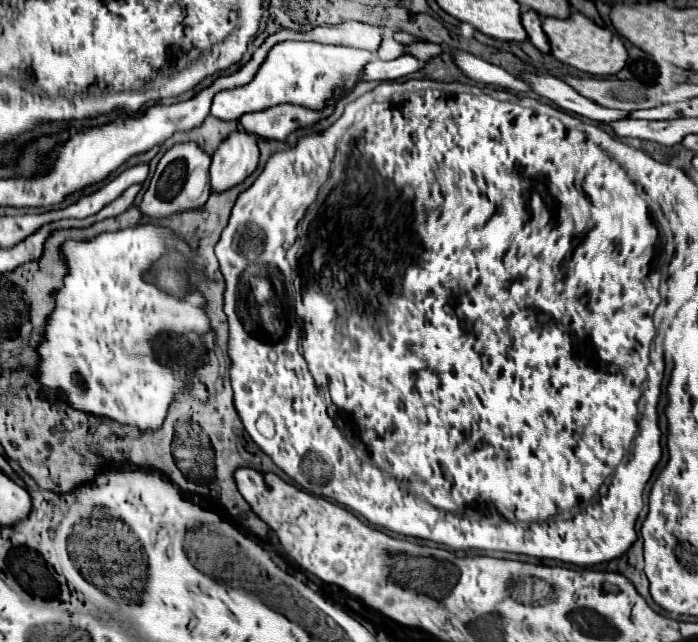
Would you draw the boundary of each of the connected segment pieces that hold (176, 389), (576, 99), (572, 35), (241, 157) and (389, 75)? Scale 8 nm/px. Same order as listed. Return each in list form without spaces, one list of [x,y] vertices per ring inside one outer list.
[[[139,225],[115,233],[103,233],[93,241],[93,249],[81,249],[85,241],[67,241],[63,245],[63,255],[69,263],[69,275],[65,277],[65,285],[61,291],[55,293],[57,309],[51,313],[45,333],[45,343],[39,347],[39,383],[43,385],[43,393],[49,401],[59,397],[59,393],[65,393],[65,399],[71,407],[79,411],[87,411],[93,415],[109,417],[123,425],[137,425],[139,429],[159,429],[171,401],[183,393],[185,389],[191,389],[191,393],[205,401],[207,389],[199,383],[197,373],[191,369],[187,371],[191,381],[185,381],[181,375],[175,373],[175,367],[171,363],[159,363],[153,357],[153,351],[149,347],[149,341],[155,339],[161,331],[165,333],[206,333],[211,329],[210,320],[203,305],[205,299],[199,291],[191,291],[185,299],[175,299],[163,291],[159,291],[155,285],[145,281],[145,275],[149,273],[151,265],[163,257],[169,251],[179,251],[187,257],[193,257],[195,251],[175,237],[169,229],[155,227],[155,225]]]
[[[525,73],[525,79],[539,97],[555,101],[565,111],[571,111],[571,113],[577,113],[577,115],[583,115],[587,119],[595,119],[601,123],[613,123],[613,121],[621,121],[621,119],[629,117],[629,111],[599,107],[597,103],[583,99],[575,89],[571,89],[567,83],[563,83],[561,79],[557,79],[553,75],[545,77],[545,75],[537,75],[537,73]]]
[[[573,11],[567,19],[553,19],[553,17],[543,17],[543,31],[549,37],[551,43],[551,55],[565,63],[571,65],[583,73],[595,75],[595,77],[611,77],[617,75],[627,59],[629,53],[621,41],[619,35],[615,35],[611,29],[607,27],[599,27],[597,23],[593,23],[591,19],[587,19],[585,15],[581,15],[579,11]]]
[[[231,133],[211,157],[211,191],[223,193],[247,179],[259,165],[257,137],[251,133]]]
[[[401,55],[399,59],[393,59],[393,61],[375,59],[365,67],[365,73],[361,79],[363,81],[393,81],[409,73],[415,73],[421,67],[423,67],[421,61],[417,61],[413,55]]]

